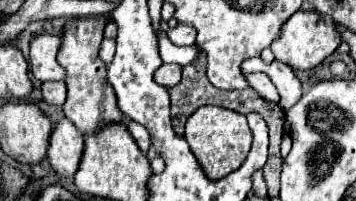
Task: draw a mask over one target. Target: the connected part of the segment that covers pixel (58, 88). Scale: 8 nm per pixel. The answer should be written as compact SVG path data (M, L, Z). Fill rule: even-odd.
M46 81L42 83L42 95L48 105L64 105L66 101L66 85L64 81Z

